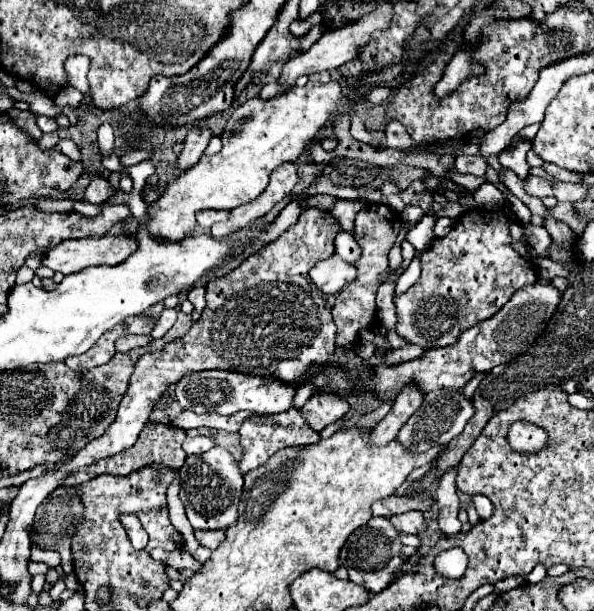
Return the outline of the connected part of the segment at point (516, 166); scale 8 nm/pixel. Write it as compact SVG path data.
M521 138L517 142L513 142L511 148L503 150L503 154L499 154L499 162L511 170L515 170L515 174L519 178L527 178L529 176L529 164L525 162L525 154L531 150L531 140L529 138Z

